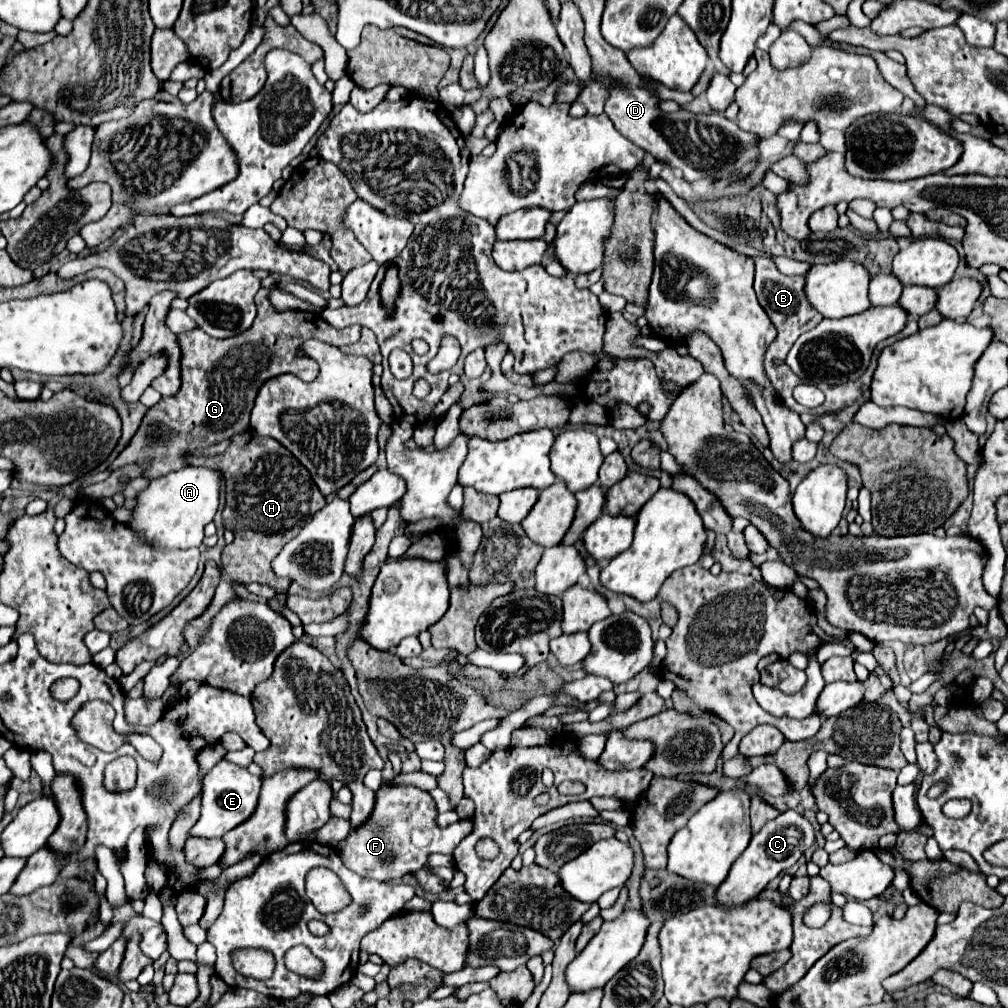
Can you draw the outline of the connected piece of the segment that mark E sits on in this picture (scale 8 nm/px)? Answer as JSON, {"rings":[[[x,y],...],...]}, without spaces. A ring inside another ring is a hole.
{"rings":[[[220,761],[216,767],[208,771],[204,777],[204,791],[202,791],[202,815],[198,823],[190,829],[194,837],[222,837],[230,829],[244,823],[256,809],[260,797],[262,779],[250,775],[246,767],[234,765],[230,761]]]}

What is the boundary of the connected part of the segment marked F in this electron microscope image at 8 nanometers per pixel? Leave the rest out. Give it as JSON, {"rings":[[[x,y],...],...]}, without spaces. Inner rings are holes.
{"rings":[[[380,785],[372,819],[352,829],[336,849],[348,855],[348,869],[362,871],[362,877],[376,881],[400,879],[422,869],[432,853],[452,855],[456,846],[472,831],[470,819],[458,820],[445,828],[436,825],[436,803],[430,793],[412,785]]]}

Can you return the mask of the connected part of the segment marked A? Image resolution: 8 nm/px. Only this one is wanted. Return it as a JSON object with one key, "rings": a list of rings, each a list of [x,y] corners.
{"rings":[[[188,465],[166,477],[152,479],[148,489],[138,495],[138,505],[134,509],[132,529],[144,531],[156,545],[172,549],[200,547],[204,539],[204,527],[214,519],[218,511],[220,495],[220,469]]]}

